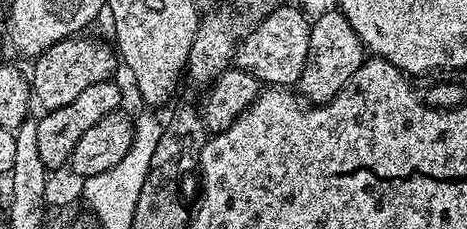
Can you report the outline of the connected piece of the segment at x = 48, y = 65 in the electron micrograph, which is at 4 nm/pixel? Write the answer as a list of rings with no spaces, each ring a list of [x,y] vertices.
[[[75,37],[59,41],[33,60],[30,84],[37,104],[41,104],[45,110],[66,107],[74,99],[78,99],[86,88],[111,80],[116,75],[116,69],[119,70],[119,56],[110,45],[108,47],[86,38]]]

